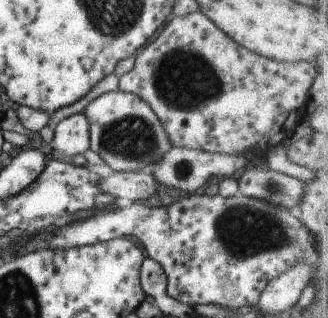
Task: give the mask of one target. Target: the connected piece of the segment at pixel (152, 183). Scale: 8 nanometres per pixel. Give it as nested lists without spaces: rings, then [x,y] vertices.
[[[114,171],[98,181],[98,187],[119,202],[144,201],[158,190],[158,181],[149,171]]]

